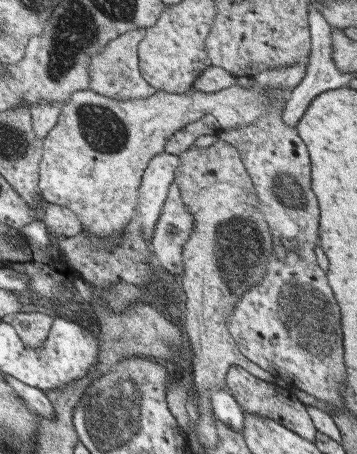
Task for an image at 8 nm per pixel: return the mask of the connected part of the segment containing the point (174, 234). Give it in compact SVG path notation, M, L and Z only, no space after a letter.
M172 185L169 188L169 197L163 204L161 215L154 224L153 235L149 239L154 258L168 273L182 274L181 252L193 226L191 215L183 207L179 188Z

